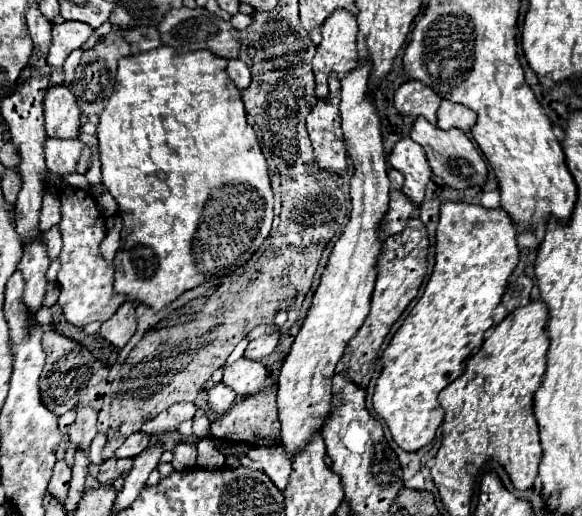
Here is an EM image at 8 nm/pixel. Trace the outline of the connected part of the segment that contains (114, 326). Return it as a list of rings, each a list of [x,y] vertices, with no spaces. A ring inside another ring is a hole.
[[[124,302],[124,304],[118,308],[118,312],[116,312],[110,320],[106,320],[106,322],[102,324],[100,336],[106,338],[106,340],[108,340],[112,346],[116,346],[118,350],[124,348],[124,346],[130,342],[130,338],[134,336],[136,326],[138,326],[138,322],[134,320],[134,314],[136,314],[134,302]]]

